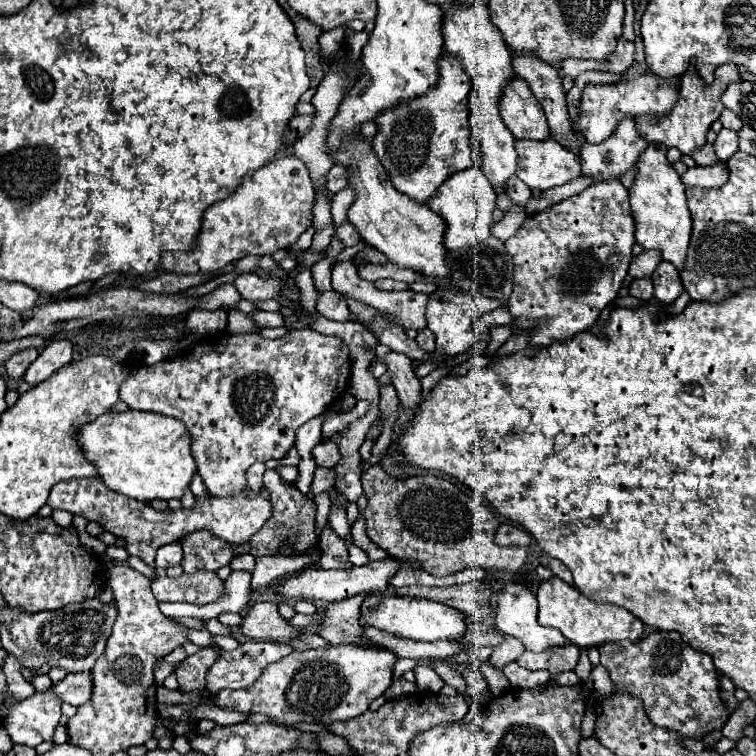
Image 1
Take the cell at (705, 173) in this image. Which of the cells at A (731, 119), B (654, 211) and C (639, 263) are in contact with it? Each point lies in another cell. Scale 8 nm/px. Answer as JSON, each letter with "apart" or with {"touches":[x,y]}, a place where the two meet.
{"A":"apart","B":{"touches":[682,182]},"C":"apart"}

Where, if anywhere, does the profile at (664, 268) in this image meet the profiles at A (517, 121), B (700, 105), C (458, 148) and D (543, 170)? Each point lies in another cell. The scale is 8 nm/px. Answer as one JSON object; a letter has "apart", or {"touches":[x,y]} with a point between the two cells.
{"A":"apart","B":"apart","C":"apart","D":"apart"}

